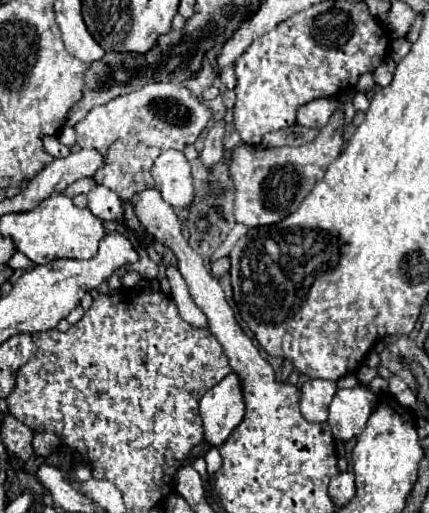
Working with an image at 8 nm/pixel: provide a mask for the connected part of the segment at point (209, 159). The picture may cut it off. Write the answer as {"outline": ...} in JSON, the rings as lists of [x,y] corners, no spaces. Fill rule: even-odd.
{"outline":[[[219,119],[207,131],[205,149],[199,153],[199,159],[205,163],[205,167],[211,167],[223,159],[223,135],[225,135],[225,121]]]}

